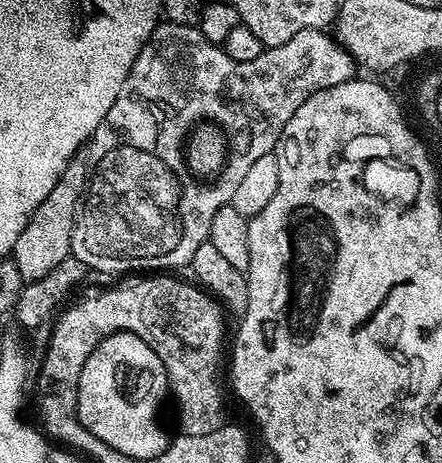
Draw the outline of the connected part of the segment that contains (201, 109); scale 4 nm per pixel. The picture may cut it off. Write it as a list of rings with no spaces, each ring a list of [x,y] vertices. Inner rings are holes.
[[[161,21],[157,23],[154,33],[156,34],[156,45],[162,45],[162,49],[168,49],[172,53],[170,57],[174,61],[170,61],[168,73],[160,73],[158,65],[154,67],[154,63],[152,63],[152,59],[148,55],[150,51],[146,49],[146,45],[142,45],[142,53],[138,53],[138,57],[126,77],[126,81],[122,81],[122,89],[118,89],[118,97],[114,97],[114,105],[110,105],[110,113],[106,113],[102,125],[98,125],[98,129],[86,144],[86,152],[88,151],[88,155],[86,154],[88,185],[84,188],[84,193],[80,200],[80,210],[77,211],[76,220],[74,221],[71,258],[82,261],[85,268],[91,270],[93,267],[96,271],[160,273],[165,269],[172,269],[168,267],[187,268],[192,262],[194,252],[198,250],[198,245],[208,242],[210,221],[214,221],[214,213],[218,213],[218,209],[231,204],[234,192],[238,189],[238,184],[246,178],[246,173],[252,168],[254,161],[258,161],[258,157],[266,157],[275,152],[276,145],[280,142],[280,134],[284,132],[284,126],[288,124],[290,117],[294,117],[294,113],[298,113],[298,105],[302,105],[314,93],[318,93],[322,89],[330,89],[334,85],[342,85],[346,81],[357,78],[358,75],[356,60],[327,30],[306,29],[302,33],[294,33],[294,37],[290,37],[290,41],[286,41],[286,45],[267,48],[261,55],[254,57],[254,61],[232,60],[224,52],[221,44],[206,41],[206,37],[202,37],[199,26],[196,25],[178,25],[177,23]],[[200,116],[212,116],[212,118],[220,119],[220,123],[224,123],[224,137],[228,140],[228,160],[225,161],[219,176],[205,183],[190,173],[188,163],[184,160],[186,140],[190,134],[188,125],[194,119],[200,118]],[[164,135],[168,135],[168,159],[164,159],[164,155],[152,155],[152,147],[164,147]],[[132,147],[140,147],[140,155],[136,155],[136,151],[132,151]]]

